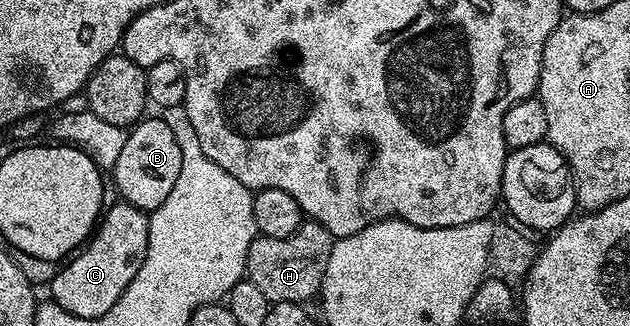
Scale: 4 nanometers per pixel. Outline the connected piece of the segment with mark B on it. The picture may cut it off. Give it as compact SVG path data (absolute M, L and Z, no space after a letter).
M162 116L144 117L130 127L125 148L117 160L113 177L119 189L118 197L144 212L157 209L165 204L165 196L173 192L173 184L177 184L177 176L181 172L181 147L177 144L177 136L165 124Z

